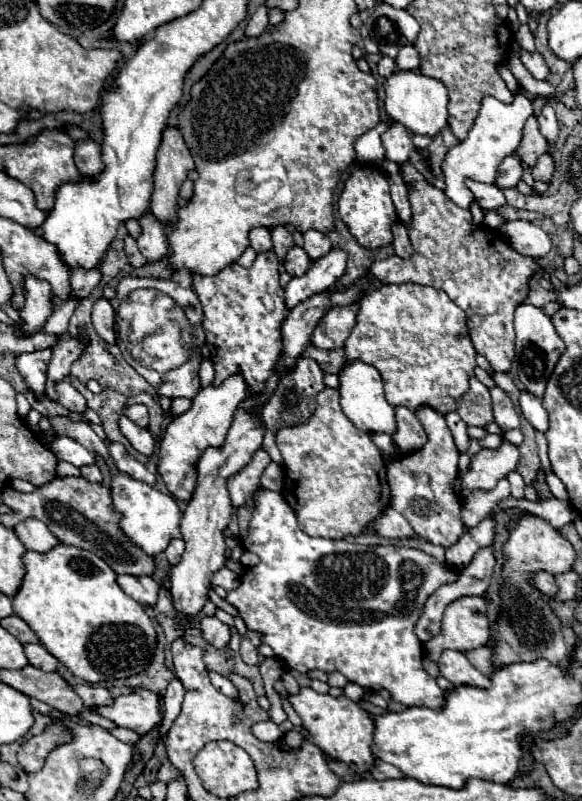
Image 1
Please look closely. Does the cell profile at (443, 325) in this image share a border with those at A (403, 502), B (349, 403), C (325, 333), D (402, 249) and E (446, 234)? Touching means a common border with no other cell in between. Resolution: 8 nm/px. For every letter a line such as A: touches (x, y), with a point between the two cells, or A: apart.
A: touches (432, 408)
B: touches (379, 375)
C: touches (353, 326)
D: apart
E: touches (449, 299)

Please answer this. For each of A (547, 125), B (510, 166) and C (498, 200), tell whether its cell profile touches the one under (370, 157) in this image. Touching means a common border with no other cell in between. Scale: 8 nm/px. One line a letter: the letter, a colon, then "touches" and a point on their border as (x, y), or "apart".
A: apart
B: apart
C: apart

